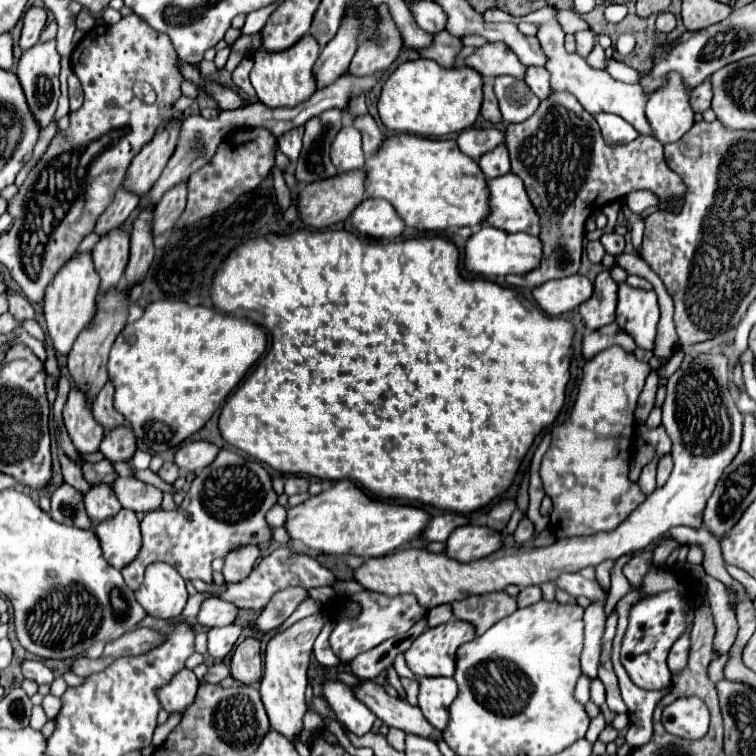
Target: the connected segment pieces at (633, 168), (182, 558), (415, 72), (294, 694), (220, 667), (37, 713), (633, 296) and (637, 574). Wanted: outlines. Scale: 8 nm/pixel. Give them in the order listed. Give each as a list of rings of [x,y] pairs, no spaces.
[[[555,92],[551,94],[547,100],[543,100],[537,108],[537,112],[527,120],[527,122],[519,122],[519,124],[509,124],[505,128],[505,146],[509,148],[509,154],[511,154],[511,172],[517,174],[523,182],[525,182],[525,190],[533,202],[533,206],[537,208],[539,216],[541,216],[541,242],[543,242],[543,262],[537,270],[525,274],[525,276],[505,276],[505,282],[509,286],[515,286],[515,288],[537,288],[541,284],[545,284],[547,280],[553,280],[553,278],[563,278],[563,276],[571,276],[571,274],[577,274],[579,270],[579,264],[581,264],[581,252],[583,252],[583,236],[585,236],[585,220],[597,210],[597,208],[603,208],[605,204],[613,202],[613,200],[619,200],[623,198],[625,194],[633,192],[633,190],[641,190],[641,188],[647,188],[651,192],[655,192],[659,198],[661,198],[661,208],[663,208],[663,202],[669,198],[669,196],[683,196],[685,194],[685,184],[681,182],[681,178],[677,174],[673,174],[673,170],[667,166],[665,158],[663,158],[663,144],[661,142],[655,142],[653,136],[637,136],[633,142],[629,144],[619,144],[619,146],[607,146],[603,142],[603,136],[601,136],[601,130],[599,130],[599,124],[597,120],[579,104],[579,100],[573,98],[573,94],[569,92]]]
[[[221,450],[211,466],[197,472],[183,502],[175,510],[151,510],[141,520],[143,548],[139,556],[121,570],[127,586],[137,590],[143,584],[145,568],[153,562],[171,564],[183,578],[199,578],[213,584],[211,562],[219,556],[227,556],[239,546],[263,546],[273,538],[273,528],[265,520],[265,514],[277,504],[277,492],[273,490],[267,470],[237,452]]]
[[[409,60],[397,66],[397,70],[387,78],[379,96],[379,116],[381,122],[393,130],[415,136],[445,136],[451,132],[461,132],[473,126],[481,108],[481,86],[483,78],[469,66],[441,68],[435,60]]]
[[[321,614],[307,616],[303,620],[297,620],[293,626],[275,632],[271,640],[267,642],[265,650],[265,668],[261,678],[261,700],[265,704],[271,728],[293,740],[301,728],[303,728],[303,714],[307,712],[305,706],[305,686],[307,686],[307,668],[311,660],[313,642],[323,626]]]
[[[219,662],[219,664],[213,664],[209,668],[209,672],[205,674],[205,682],[211,682],[211,684],[217,684],[221,682],[223,678],[229,676],[229,666],[225,662]]]
[[[33,706],[33,714],[31,714],[31,724],[29,724],[29,726],[31,726],[33,730],[41,730],[45,722],[47,722],[47,716],[45,716],[43,708],[41,708],[41,706]]]
[[[619,284],[617,320],[623,332],[627,332],[635,344],[643,350],[655,348],[655,334],[659,322],[659,304],[655,292],[645,292]]]
[[[649,552],[633,554],[631,562],[623,568],[623,574],[625,574],[627,580],[631,582],[631,588],[633,588],[633,590],[639,588],[643,576],[647,574],[647,570],[649,570],[649,566],[651,566],[651,558],[653,558],[653,554],[649,554]]]

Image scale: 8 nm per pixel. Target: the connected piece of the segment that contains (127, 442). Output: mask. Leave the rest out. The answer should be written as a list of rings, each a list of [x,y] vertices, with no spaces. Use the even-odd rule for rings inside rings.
[[[127,426],[111,430],[105,434],[99,450],[111,462],[129,462],[137,450],[135,436]]]

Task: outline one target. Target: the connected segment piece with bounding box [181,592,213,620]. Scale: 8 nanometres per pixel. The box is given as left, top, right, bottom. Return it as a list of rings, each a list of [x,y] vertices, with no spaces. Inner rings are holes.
[[[199,592],[199,594],[195,594],[195,596],[191,596],[189,600],[187,600],[187,604],[185,604],[185,608],[183,608],[183,618],[185,620],[195,620],[197,618],[197,612],[199,612],[199,606],[201,606],[201,602],[205,602],[207,598],[211,598],[213,594],[209,594],[209,592]]]

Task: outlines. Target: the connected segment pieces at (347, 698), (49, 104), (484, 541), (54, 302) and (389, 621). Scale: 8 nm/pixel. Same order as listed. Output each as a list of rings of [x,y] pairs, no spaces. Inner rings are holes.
[[[329,680],[323,686],[323,696],[329,702],[329,706],[333,708],[333,712],[337,714],[337,718],[357,736],[367,734],[373,728],[375,722],[375,714],[363,704],[359,702],[351,688],[347,684],[341,684],[337,680]]]
[[[55,40],[45,44],[35,44],[31,50],[25,50],[17,70],[15,70],[19,84],[23,86],[23,94],[27,98],[27,106],[31,114],[35,114],[35,120],[39,122],[39,128],[47,128],[53,122],[53,114],[57,110],[57,98],[59,98],[59,52],[55,50]]]
[[[467,524],[467,526],[457,528],[449,536],[445,554],[459,562],[473,562],[487,554],[493,554],[501,546],[503,546],[501,532],[495,532],[489,526]]]
[[[91,254],[73,256],[53,278],[49,288],[45,290],[43,310],[45,310],[47,332],[57,354],[69,356],[75,338],[93,324],[93,318],[97,314],[97,294],[99,294],[99,276],[93,268]]]
[[[357,592],[357,594],[351,594],[347,598],[347,602],[359,604],[361,612],[355,618],[347,618],[347,614],[337,614],[335,628],[329,636],[331,650],[343,662],[351,662],[355,656],[379,646],[387,638],[407,632],[411,626],[415,626],[415,622],[419,622],[419,618],[423,618],[427,614],[427,610],[423,610],[423,606],[419,606],[419,602],[413,594],[403,594],[399,598],[387,598],[387,596],[375,594],[375,592]]]

